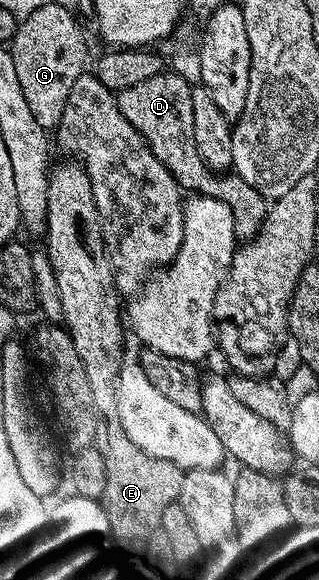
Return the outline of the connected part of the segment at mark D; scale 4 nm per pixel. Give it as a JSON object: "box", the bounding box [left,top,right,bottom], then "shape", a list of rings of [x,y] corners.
{"box":[116,72,262,231],"shape":[[[165,72],[119,91],[116,103],[122,116],[126,116],[126,120],[130,120],[130,124],[134,124],[134,128],[138,128],[141,136],[148,141],[148,147],[154,156],[158,156],[162,170],[173,187],[193,190],[202,196],[210,196],[210,200],[226,204],[237,231],[249,230],[257,221],[262,199],[230,164],[208,162],[198,144],[198,132],[194,132],[188,87],[189,84],[176,74]]]}

